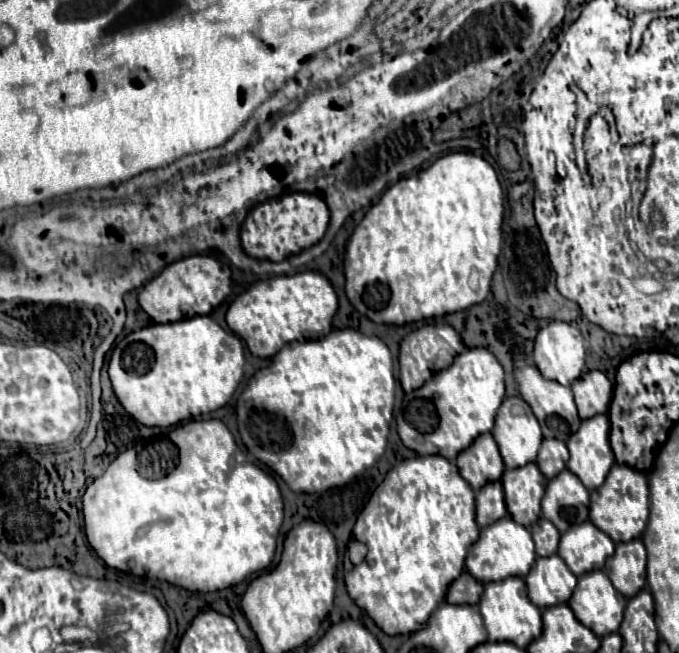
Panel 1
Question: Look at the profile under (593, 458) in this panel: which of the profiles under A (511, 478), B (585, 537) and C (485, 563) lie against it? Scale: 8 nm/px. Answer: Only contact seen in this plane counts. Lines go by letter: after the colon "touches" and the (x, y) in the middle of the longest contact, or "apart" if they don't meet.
A: apart
B: apart
C: apart

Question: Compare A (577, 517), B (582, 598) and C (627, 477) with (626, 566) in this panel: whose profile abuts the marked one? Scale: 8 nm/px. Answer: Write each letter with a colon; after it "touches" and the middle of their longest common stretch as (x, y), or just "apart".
A: apart
B: touches (614, 586)
C: touches (629, 540)

